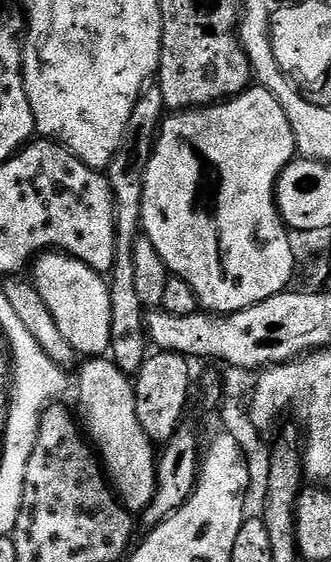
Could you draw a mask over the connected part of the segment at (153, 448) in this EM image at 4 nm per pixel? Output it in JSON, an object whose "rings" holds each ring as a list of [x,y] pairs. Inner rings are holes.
{"rings":[[[106,356],[92,357],[82,362],[79,369],[79,409],[77,420],[85,434],[86,440],[93,446],[107,478],[107,483],[124,509],[132,515],[142,514],[151,504],[157,483],[157,446],[141,431],[141,423],[137,423],[137,403],[135,402],[135,386],[132,378],[122,373],[115,362]]]}

